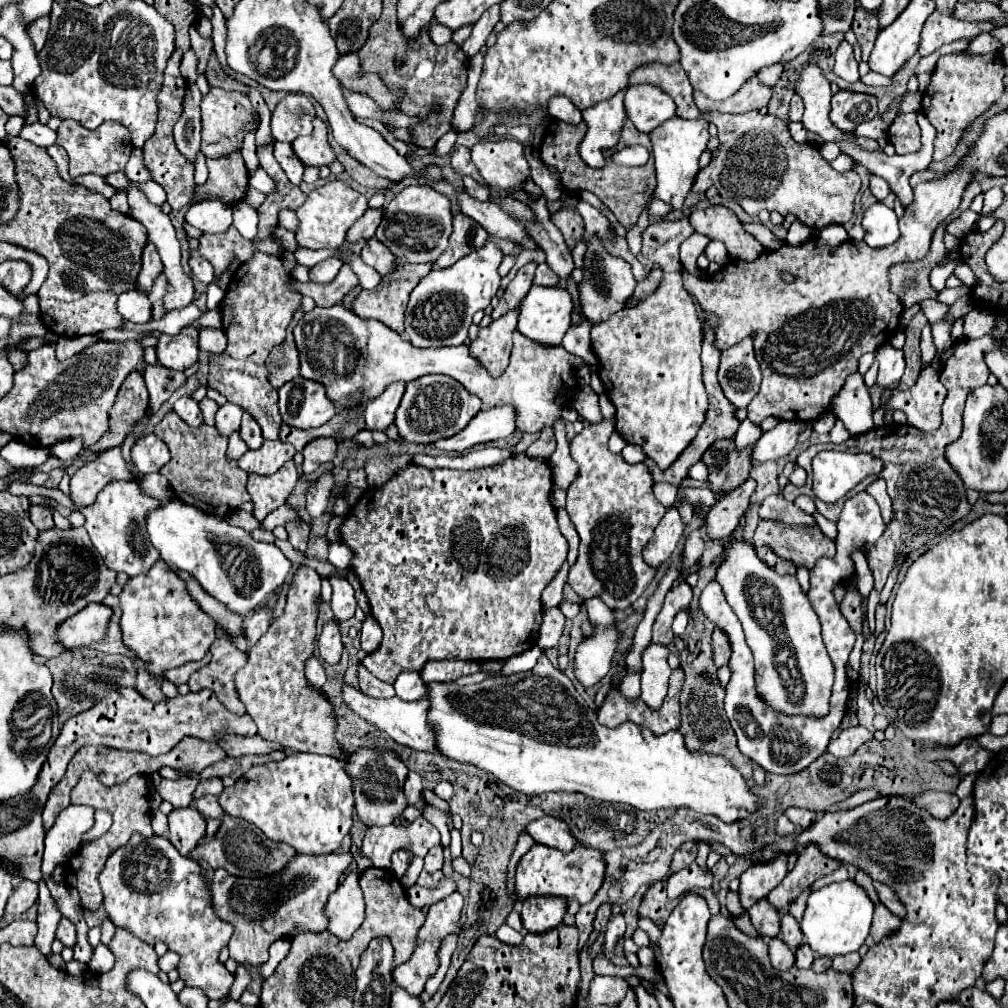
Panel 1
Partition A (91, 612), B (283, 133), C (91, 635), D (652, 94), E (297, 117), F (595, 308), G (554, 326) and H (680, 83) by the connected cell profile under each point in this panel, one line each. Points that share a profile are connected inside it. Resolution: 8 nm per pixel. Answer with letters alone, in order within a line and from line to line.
A C
B E
D
F
G
H

